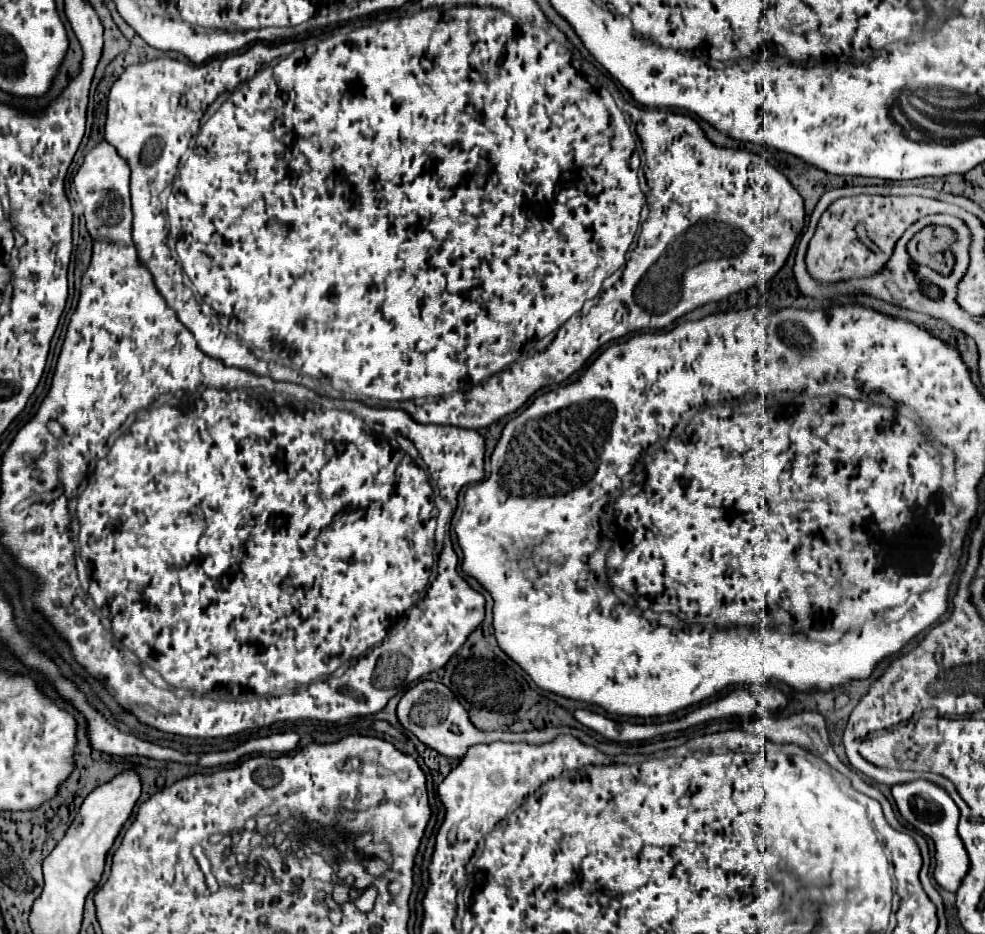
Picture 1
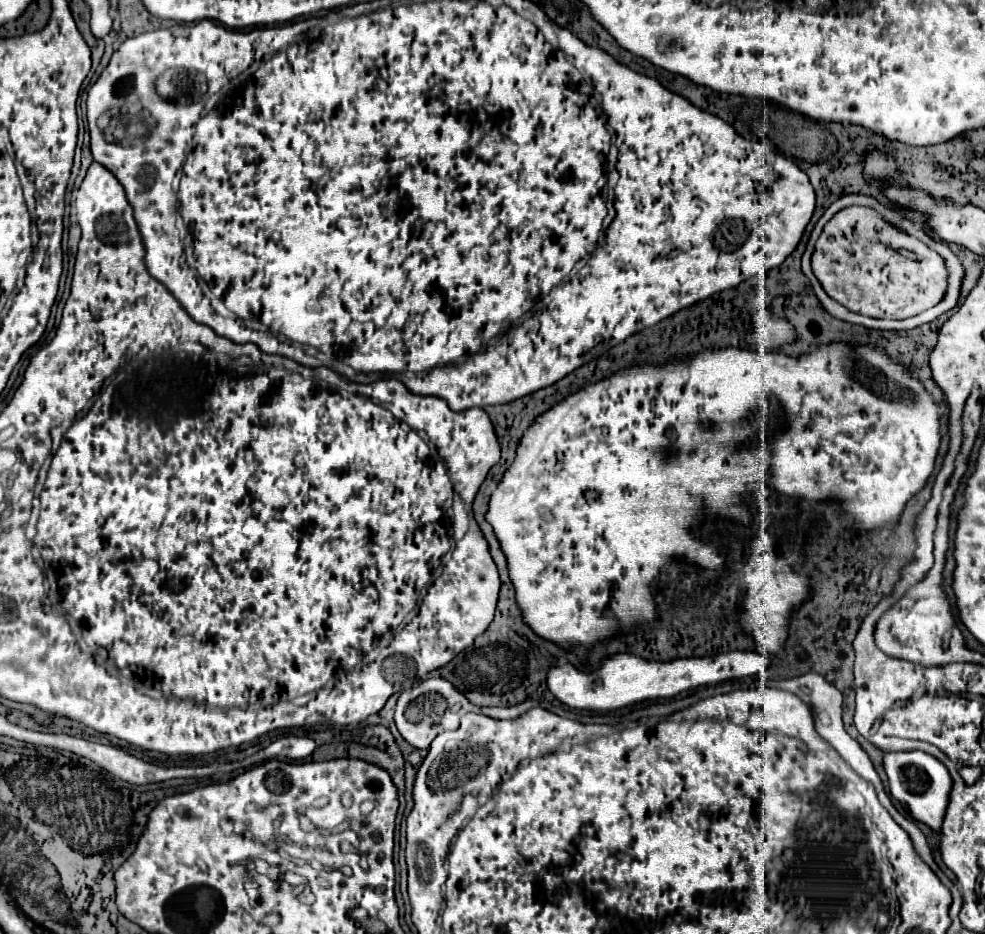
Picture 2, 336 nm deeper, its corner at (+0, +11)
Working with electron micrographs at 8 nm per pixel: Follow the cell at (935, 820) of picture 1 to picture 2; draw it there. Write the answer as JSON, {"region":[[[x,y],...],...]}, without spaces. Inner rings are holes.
{"region":[[[902,751],[902,753],[886,753],[884,755],[884,769],[888,775],[888,785],[892,797],[896,797],[902,805],[908,807],[910,815],[928,825],[932,831],[940,833],[942,821],[946,815],[950,791],[952,791],[952,777],[948,769],[932,755],[922,751]]]}

